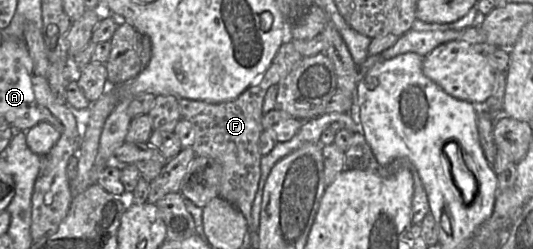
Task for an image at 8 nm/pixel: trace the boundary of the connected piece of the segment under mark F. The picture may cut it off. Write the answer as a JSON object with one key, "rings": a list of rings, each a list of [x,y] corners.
{"rings":[[[286,39],[280,46],[269,68],[242,94],[229,102],[209,103],[186,98],[179,98],[181,118],[192,124],[194,129],[193,150],[196,156],[209,157],[218,162],[222,167],[220,179],[219,196],[234,205],[246,218],[249,232],[252,221],[252,204],[258,189],[261,173],[261,157],[259,151],[259,138],[263,131],[262,112],[263,101],[267,90],[272,85],[278,85],[280,81],[296,66],[302,59],[302,55],[295,49],[292,40]]]}

